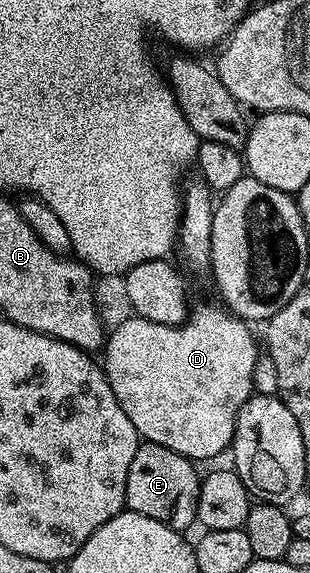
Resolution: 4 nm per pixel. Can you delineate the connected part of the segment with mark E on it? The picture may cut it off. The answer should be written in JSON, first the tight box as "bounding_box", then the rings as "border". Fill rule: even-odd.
{"bounding_box":[125,441,201,531],"border":[[[144,441],[134,451],[134,460],[130,463],[130,475],[126,475],[126,499],[125,506],[131,512],[141,513],[150,519],[158,519],[166,523],[166,527],[188,531],[196,521],[196,508],[198,507],[198,495],[200,494],[201,474],[196,474],[197,466],[189,458],[178,455],[178,451],[170,451],[170,447],[162,447],[153,441]]]}

